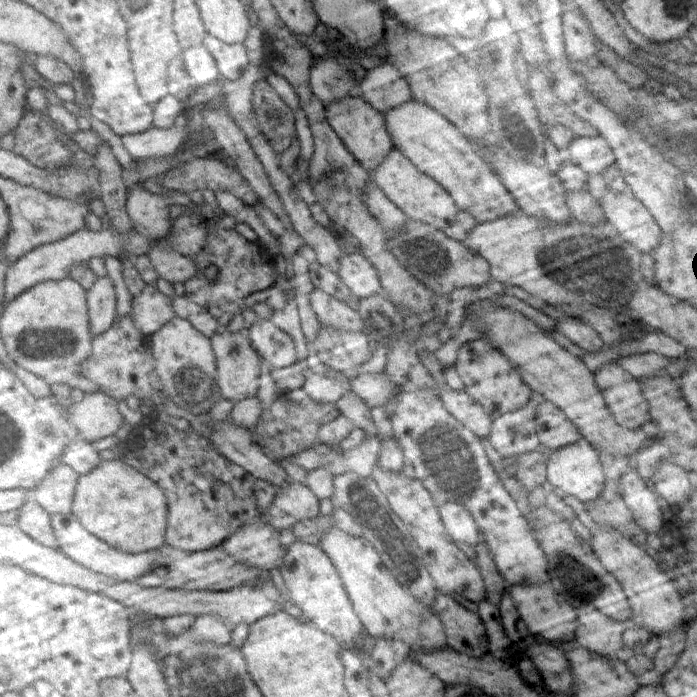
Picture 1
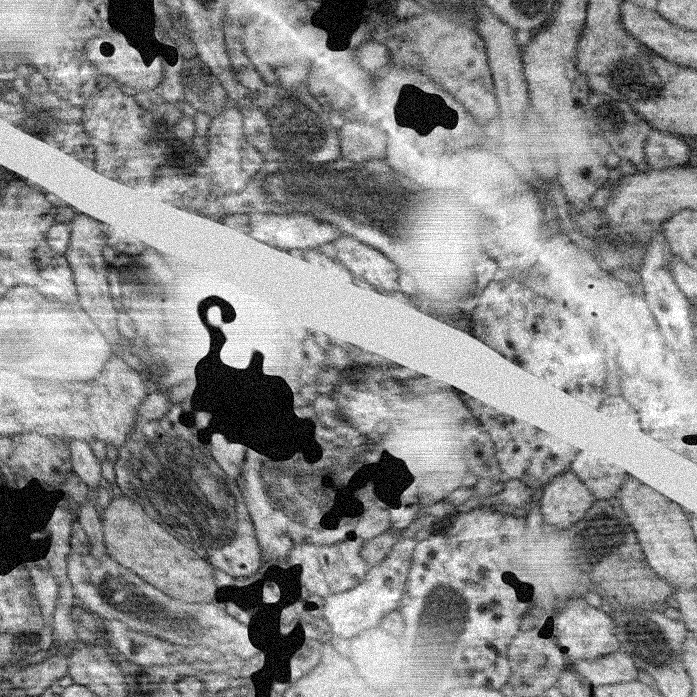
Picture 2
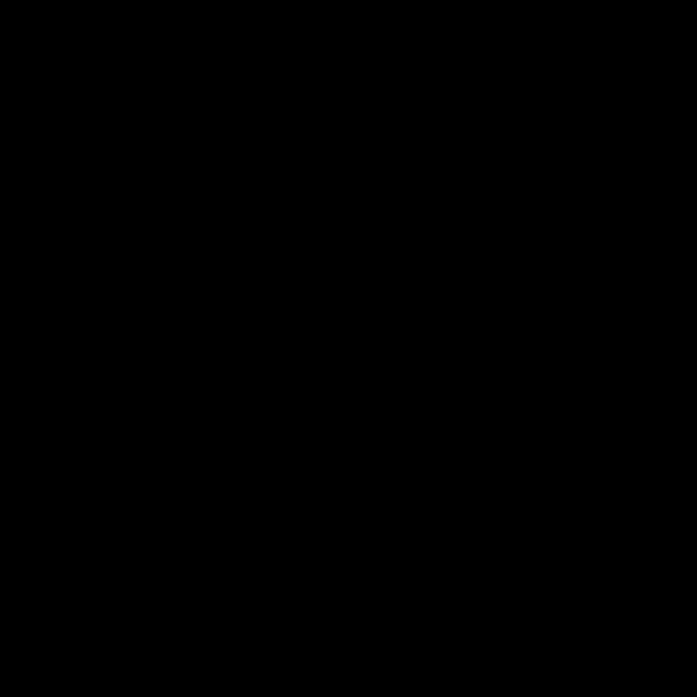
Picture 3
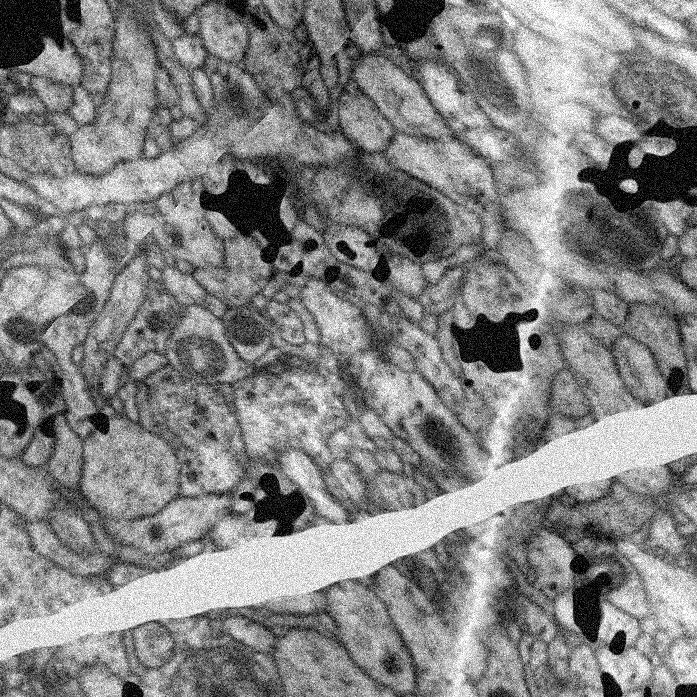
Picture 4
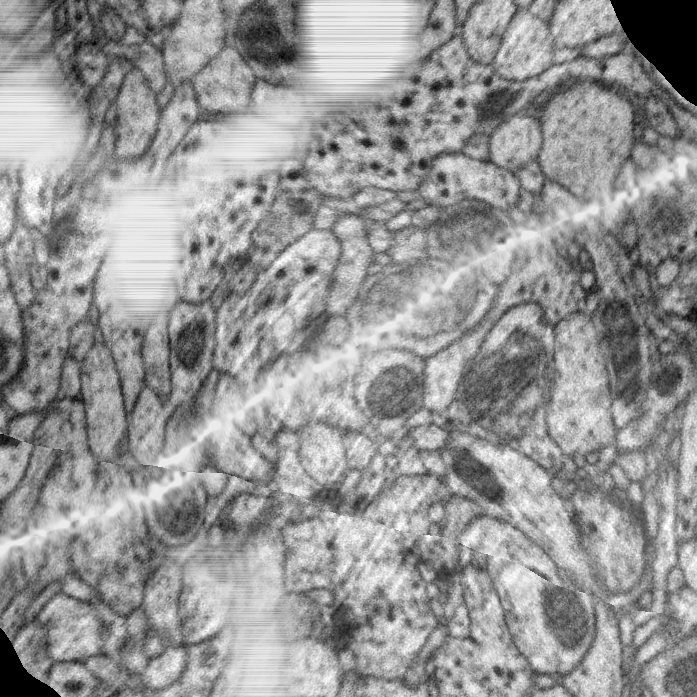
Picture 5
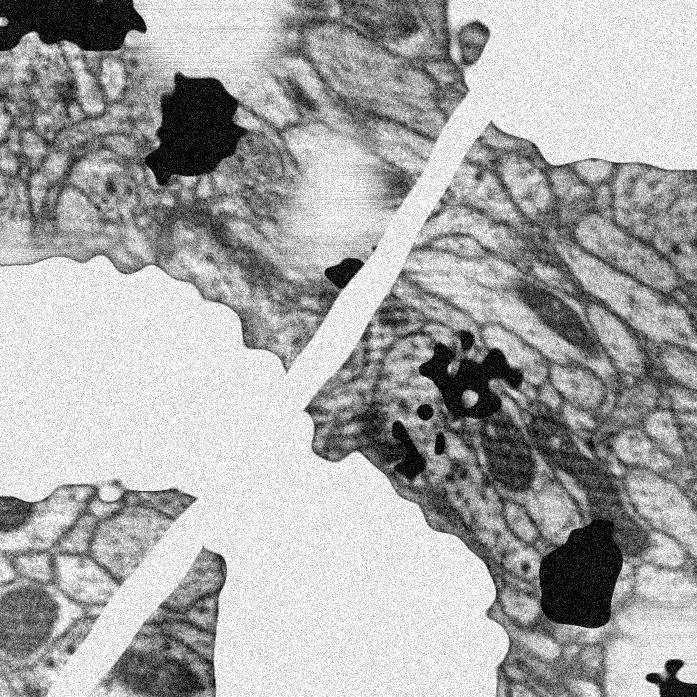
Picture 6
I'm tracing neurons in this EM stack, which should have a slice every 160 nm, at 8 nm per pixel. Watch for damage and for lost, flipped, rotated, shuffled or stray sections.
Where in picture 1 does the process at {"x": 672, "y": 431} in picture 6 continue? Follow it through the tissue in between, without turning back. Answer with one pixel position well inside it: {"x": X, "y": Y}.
{"x": 638, "y": 493}

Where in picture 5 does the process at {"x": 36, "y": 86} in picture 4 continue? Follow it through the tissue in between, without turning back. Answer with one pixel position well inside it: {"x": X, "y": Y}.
{"x": 350, "y": 550}

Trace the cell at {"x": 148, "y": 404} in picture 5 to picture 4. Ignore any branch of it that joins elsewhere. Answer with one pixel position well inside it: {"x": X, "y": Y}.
{"x": 360, "y": 120}

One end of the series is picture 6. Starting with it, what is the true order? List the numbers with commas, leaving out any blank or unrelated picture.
6, 1, 4, 2, 5

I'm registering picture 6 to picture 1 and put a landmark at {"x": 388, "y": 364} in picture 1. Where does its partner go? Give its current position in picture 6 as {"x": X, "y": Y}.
{"x": 420, "y": 349}

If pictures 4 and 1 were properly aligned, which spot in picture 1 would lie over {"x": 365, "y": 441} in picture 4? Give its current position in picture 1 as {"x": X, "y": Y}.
{"x": 369, "y": 466}

